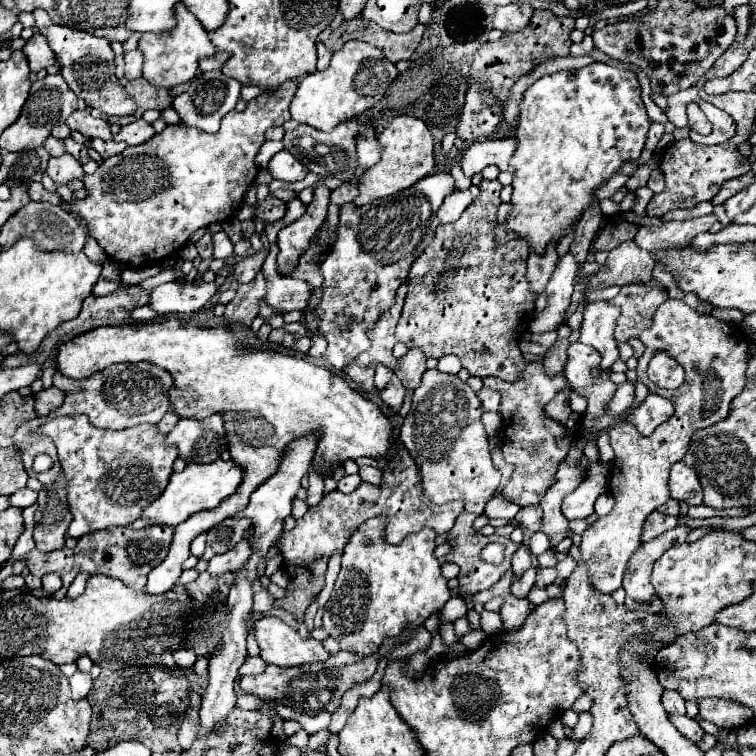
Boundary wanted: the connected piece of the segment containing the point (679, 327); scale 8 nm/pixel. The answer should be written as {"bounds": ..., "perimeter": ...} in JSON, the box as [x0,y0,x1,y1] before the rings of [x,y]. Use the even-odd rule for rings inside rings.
{"bounds":[579,299,749,593],"perimeter":[[[667,299],[657,309],[653,327],[641,335],[641,341],[645,343],[645,353],[637,365],[637,379],[647,385],[649,393],[669,399],[675,411],[669,421],[661,423],[649,437],[637,433],[635,425],[631,423],[623,423],[609,431],[615,451],[613,469],[609,475],[615,505],[611,513],[599,517],[585,529],[579,547],[581,561],[589,573],[589,583],[599,593],[613,593],[621,587],[625,565],[641,545],[639,537],[645,517],[671,499],[667,489],[671,465],[683,459],[695,431],[727,417],[729,403],[743,391],[743,379],[747,371],[749,341],[743,339],[741,333],[733,331],[729,323],[719,321],[710,314],[695,313],[691,307],[683,305],[683,301]],[[657,351],[667,351],[677,363],[683,365],[685,383],[679,389],[659,389],[647,377],[649,361]]]}

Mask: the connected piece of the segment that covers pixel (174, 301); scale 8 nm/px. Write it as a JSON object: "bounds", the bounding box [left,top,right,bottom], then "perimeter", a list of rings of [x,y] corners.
{"bounds":[149,283,215,315],"perimeter":[[[165,283],[151,289],[149,307],[167,315],[189,315],[203,309],[215,291],[215,283]]]}

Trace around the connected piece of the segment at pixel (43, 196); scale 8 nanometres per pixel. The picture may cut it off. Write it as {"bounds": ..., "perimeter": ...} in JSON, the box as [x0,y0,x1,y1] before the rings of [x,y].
{"bounds":[29,183,63,205],"perimeter":[[[31,183],[29,185],[29,197],[35,202],[49,202],[51,205],[61,205],[63,197],[59,197],[59,193],[51,193],[47,189],[43,189],[41,183]]]}

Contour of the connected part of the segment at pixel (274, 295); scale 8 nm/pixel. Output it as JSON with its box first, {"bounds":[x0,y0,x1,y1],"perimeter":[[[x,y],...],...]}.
{"bounds":[262,243,311,313],"perimeter":[[[274,243],[262,267],[263,275],[267,279],[265,303],[273,309],[281,309],[281,313],[295,311],[295,309],[303,311],[311,295],[311,285],[307,285],[303,280],[280,275],[277,271],[278,253],[279,248]]]}

